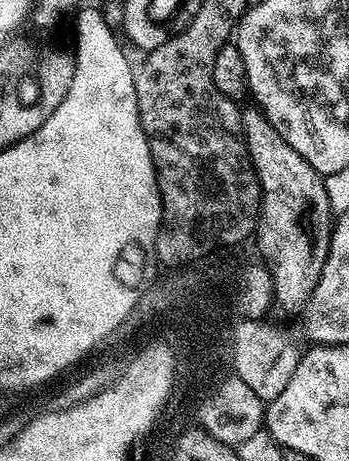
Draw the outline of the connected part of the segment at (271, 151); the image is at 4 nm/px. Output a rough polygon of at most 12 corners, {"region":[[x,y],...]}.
{"region":[[257,107],[242,113],[256,241],[286,312],[330,253],[325,179]]}

